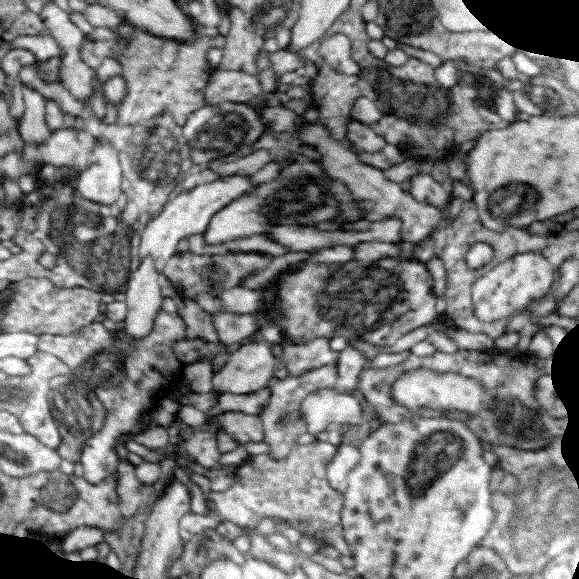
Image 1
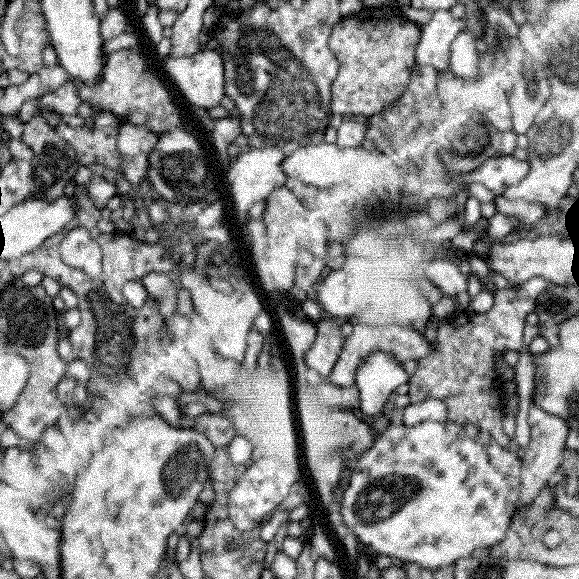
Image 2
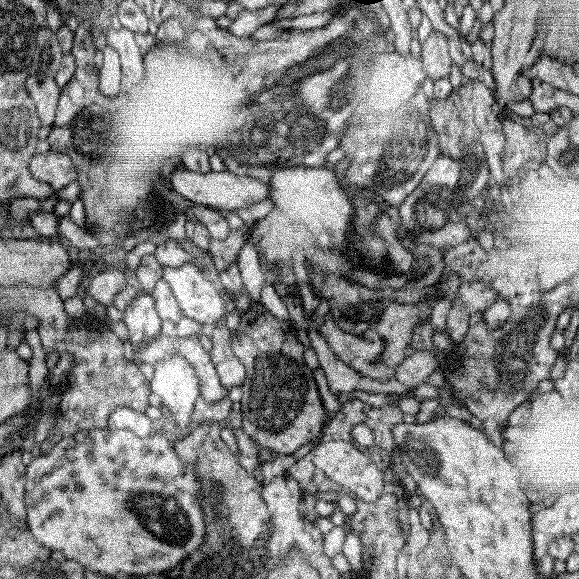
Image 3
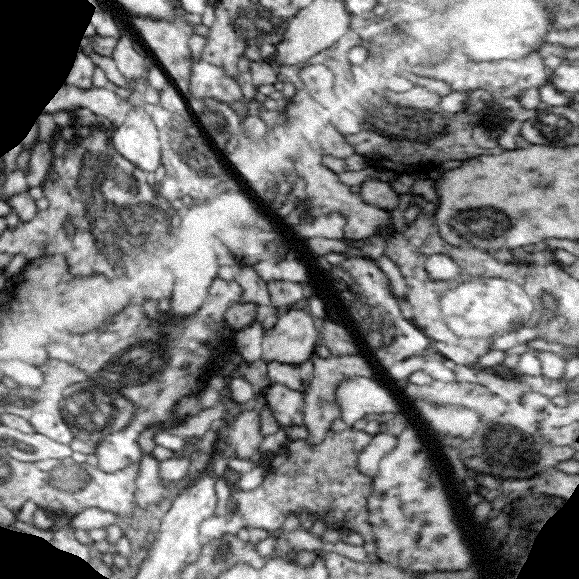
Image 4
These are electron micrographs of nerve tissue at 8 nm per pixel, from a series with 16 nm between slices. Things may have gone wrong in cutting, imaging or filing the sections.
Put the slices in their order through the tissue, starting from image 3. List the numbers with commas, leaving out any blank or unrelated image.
3, 2, 4, 1

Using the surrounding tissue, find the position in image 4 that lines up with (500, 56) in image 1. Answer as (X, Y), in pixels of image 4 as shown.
(526, 84)

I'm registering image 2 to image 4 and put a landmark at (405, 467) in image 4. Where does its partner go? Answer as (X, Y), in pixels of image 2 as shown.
(430, 445)

